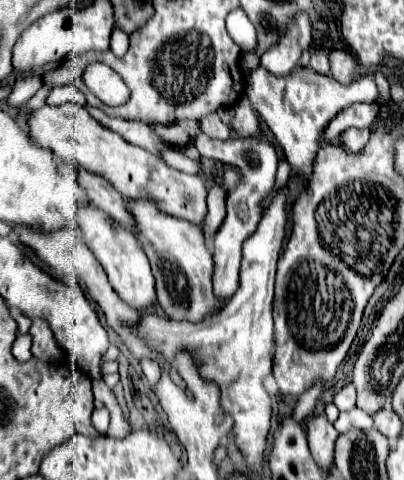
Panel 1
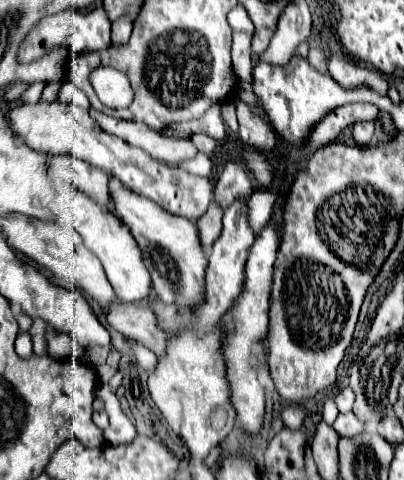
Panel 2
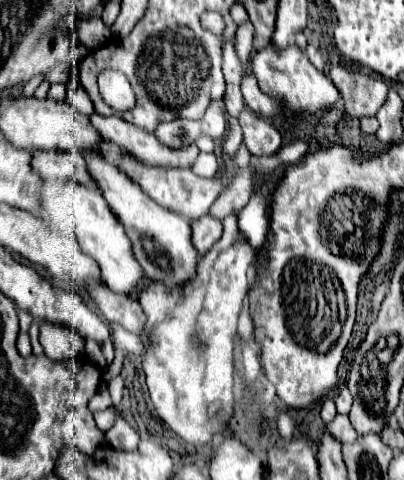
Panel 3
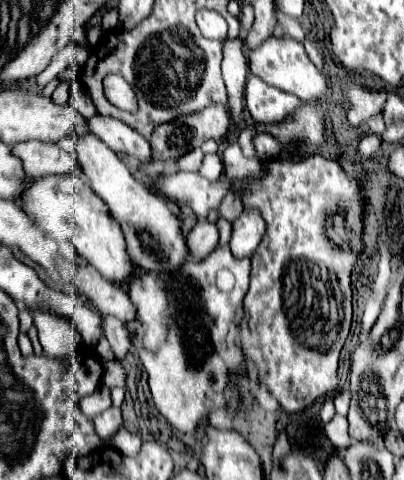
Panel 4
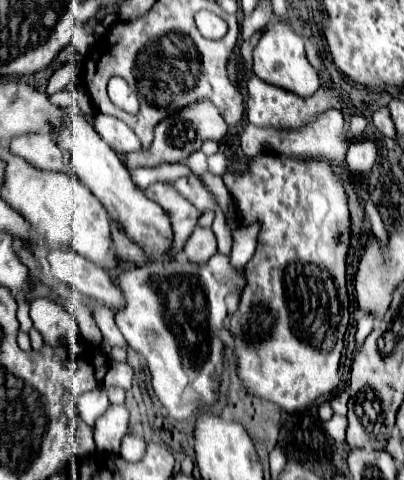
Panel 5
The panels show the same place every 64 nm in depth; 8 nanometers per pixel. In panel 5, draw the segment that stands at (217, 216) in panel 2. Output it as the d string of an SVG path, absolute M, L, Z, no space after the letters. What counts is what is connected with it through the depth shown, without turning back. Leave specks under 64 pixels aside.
M198 226L192 232L192 236L188 238L184 252L186 252L188 260L194 264L208 262L216 254L216 236L214 236L212 228L200 228Z

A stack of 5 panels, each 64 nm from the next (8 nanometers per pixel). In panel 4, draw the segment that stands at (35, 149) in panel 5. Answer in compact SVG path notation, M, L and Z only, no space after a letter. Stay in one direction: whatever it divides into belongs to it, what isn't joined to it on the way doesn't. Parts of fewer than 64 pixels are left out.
M26 140L24 144L14 144L12 152L20 156L28 176L52 176L52 174L80 174L76 156L64 150L60 144L48 144L42 140Z

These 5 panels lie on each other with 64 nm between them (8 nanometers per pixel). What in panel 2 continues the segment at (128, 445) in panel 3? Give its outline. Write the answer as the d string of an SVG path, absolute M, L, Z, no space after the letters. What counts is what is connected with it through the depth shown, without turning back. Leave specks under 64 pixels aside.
M98 384L96 388L96 396L100 396L106 404L106 412L110 416L110 426L104 430L104 438L114 444L114 446L122 446L122 444L130 444L136 438L136 428L134 424L124 416L124 412L120 410L120 402L118 398L110 392L108 384Z

